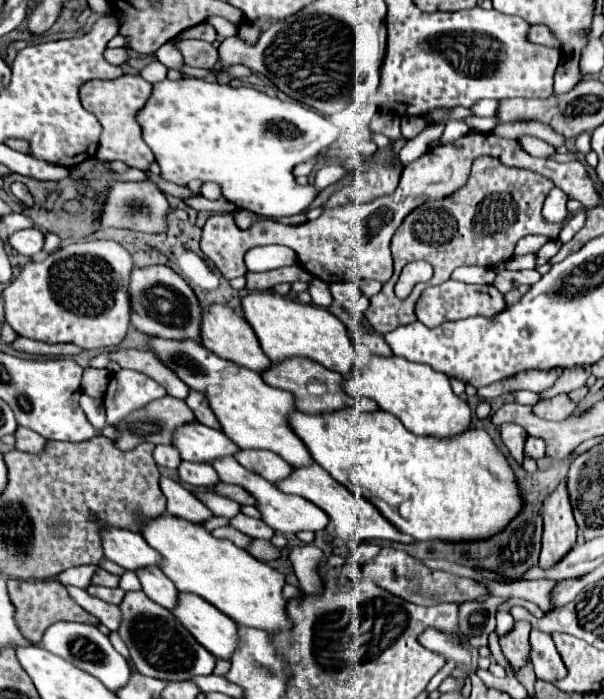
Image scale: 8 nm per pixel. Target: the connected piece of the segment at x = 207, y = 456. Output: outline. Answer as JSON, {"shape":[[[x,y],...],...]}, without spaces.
{"shape":[[[188,424],[176,430],[174,446],[178,448],[182,460],[188,462],[204,462],[210,464],[216,458],[236,456],[240,448],[226,438],[222,430],[208,428],[204,424]]]}

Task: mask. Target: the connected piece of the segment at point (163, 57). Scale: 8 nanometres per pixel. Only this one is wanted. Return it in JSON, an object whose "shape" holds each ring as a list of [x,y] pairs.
{"shape":[[[164,44],[158,52],[156,52],[156,58],[166,66],[166,68],[174,68],[174,70],[180,70],[184,66],[184,60],[182,60],[182,54],[172,48],[172,44]]]}

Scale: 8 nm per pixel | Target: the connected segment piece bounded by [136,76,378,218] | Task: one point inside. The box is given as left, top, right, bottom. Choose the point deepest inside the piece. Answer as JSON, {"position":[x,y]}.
{"position":[246,141]}

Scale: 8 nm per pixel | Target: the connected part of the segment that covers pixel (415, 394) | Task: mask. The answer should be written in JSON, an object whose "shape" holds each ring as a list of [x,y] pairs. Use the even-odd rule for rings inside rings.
{"shape":[[[374,356],[366,368],[354,370],[346,382],[346,390],[354,398],[372,398],[382,410],[394,414],[412,434],[418,436],[454,438],[472,428],[470,406],[452,392],[448,376],[444,372],[432,370],[430,366],[408,362],[400,356]]]}

